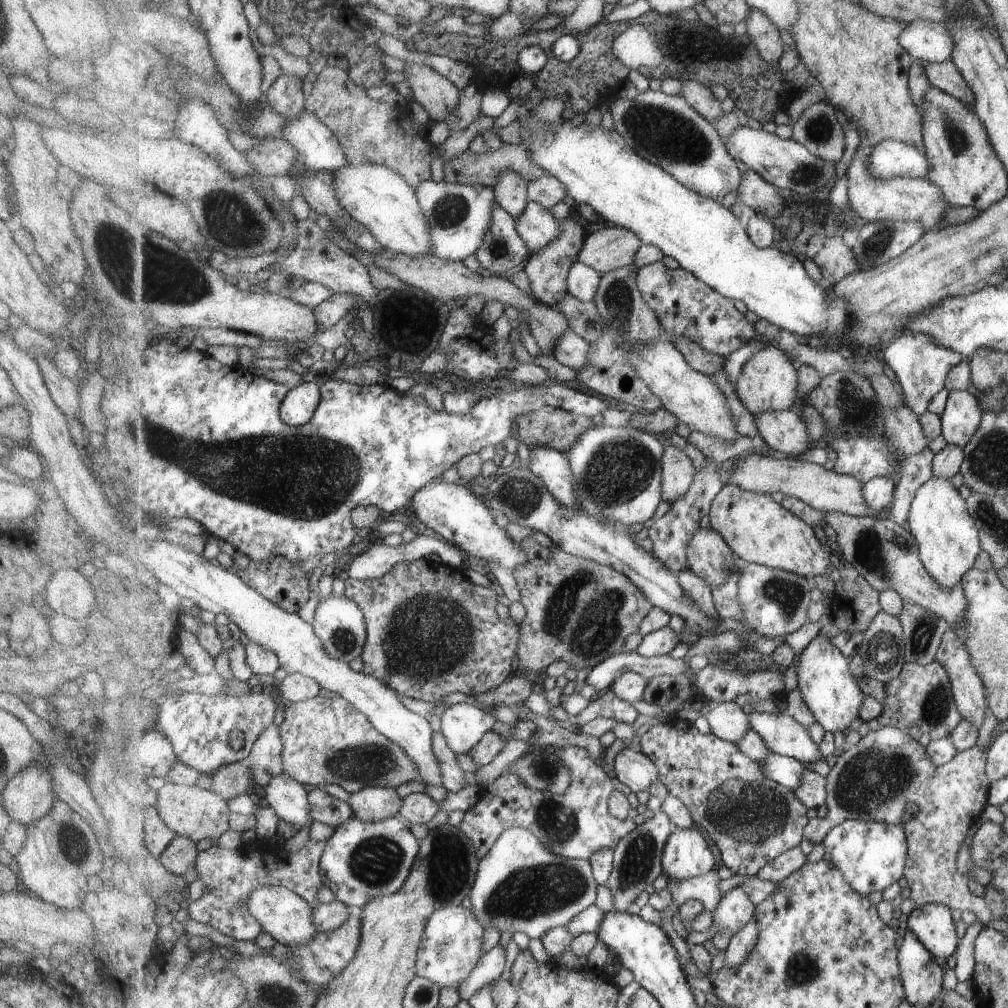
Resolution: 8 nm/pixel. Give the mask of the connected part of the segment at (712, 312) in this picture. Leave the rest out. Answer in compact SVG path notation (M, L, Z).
M661 260L644 265L636 274L640 288L647 304L654 308L662 322L662 328L668 332L667 340L676 341L685 337L694 343L700 344L705 350L714 355L727 358L735 351L743 348L759 334L754 322L745 318L745 313L735 308L731 297L711 288L699 280L695 273L681 268L667 268Z

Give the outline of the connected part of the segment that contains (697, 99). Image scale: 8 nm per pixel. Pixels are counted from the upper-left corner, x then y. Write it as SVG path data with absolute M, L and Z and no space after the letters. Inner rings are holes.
M687 80L683 82L679 95L683 95L688 103L708 121L717 122L725 114L721 110L721 102L713 96L707 85Z

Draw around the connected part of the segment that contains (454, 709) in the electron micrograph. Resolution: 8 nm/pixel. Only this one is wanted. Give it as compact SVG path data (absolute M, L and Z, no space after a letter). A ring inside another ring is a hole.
M456 703L442 714L441 732L451 750L467 754L497 722L487 712L468 703Z

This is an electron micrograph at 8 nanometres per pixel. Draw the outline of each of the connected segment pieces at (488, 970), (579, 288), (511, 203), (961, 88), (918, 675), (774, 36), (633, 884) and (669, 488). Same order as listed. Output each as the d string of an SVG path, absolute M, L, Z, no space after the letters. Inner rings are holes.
M497 943L495 947L488 950L475 967L475 970L467 977L467 980L460 986L459 992L462 999L467 999L481 987L491 985L498 981L503 974L503 970L508 970L507 950Z
M577 261L571 267L568 276L568 292L576 299L584 303L591 303L595 300L596 294L602 279L602 273L591 266Z
M505 171L494 186L498 204L515 218L529 206L528 183L519 173Z
M952 60L944 63L924 62L924 65L933 87L945 91L974 110L976 107L975 91L968 85L967 80Z
M937 658L930 665L905 662L902 671L886 682L886 697L879 702L883 706L882 713L867 721L869 730L899 727L924 747L934 740L949 737L955 727L964 720L954 699L948 668Z
M751 9L746 26L760 57L769 64L777 64L785 52L780 28L761 9Z
M662 810L655 813L653 818L639 825L633 832L630 832L614 851L614 869L609 877L609 888L615 896L617 910L627 912L627 908L636 902L637 897L653 884L661 875L665 875L662 867L662 856L669 837L678 831L678 826Z
M666 445L662 466L662 497L669 505L685 496L696 475L691 458L683 450Z

